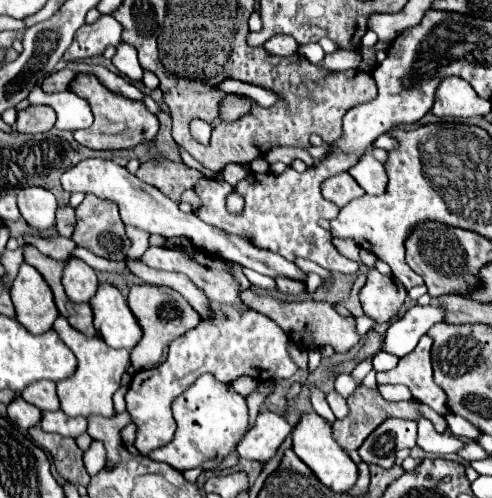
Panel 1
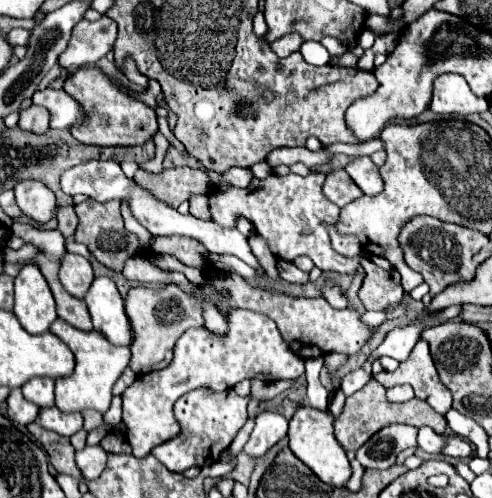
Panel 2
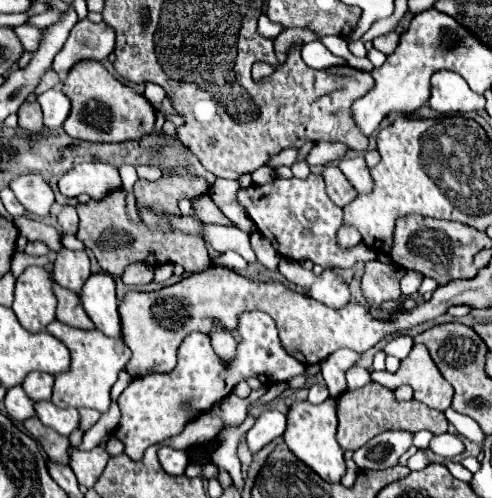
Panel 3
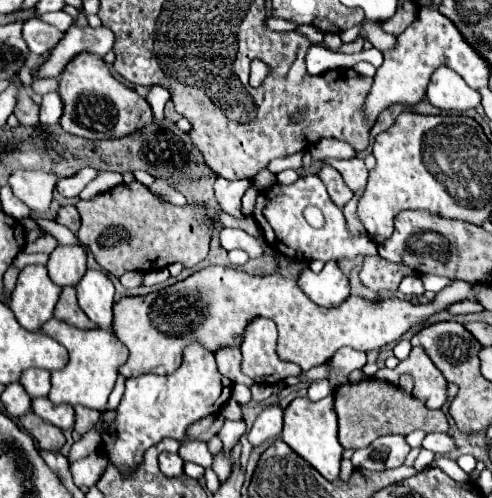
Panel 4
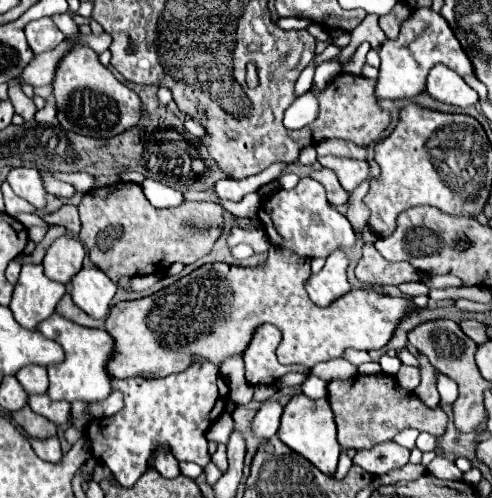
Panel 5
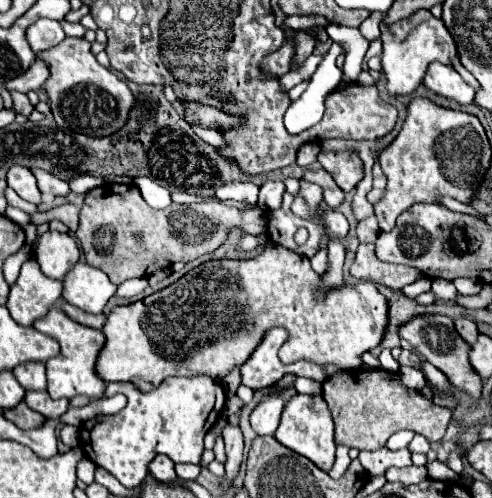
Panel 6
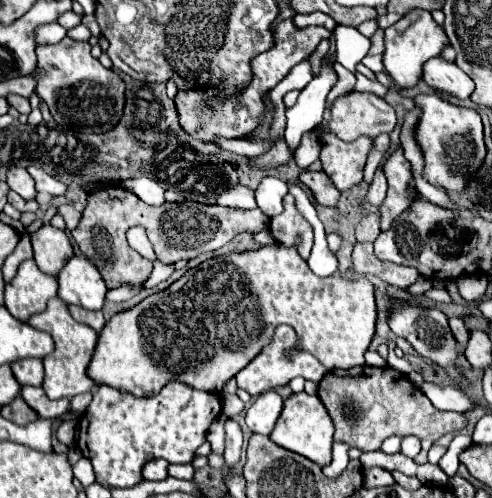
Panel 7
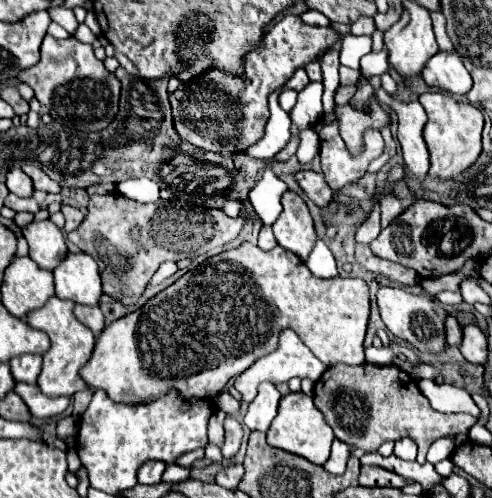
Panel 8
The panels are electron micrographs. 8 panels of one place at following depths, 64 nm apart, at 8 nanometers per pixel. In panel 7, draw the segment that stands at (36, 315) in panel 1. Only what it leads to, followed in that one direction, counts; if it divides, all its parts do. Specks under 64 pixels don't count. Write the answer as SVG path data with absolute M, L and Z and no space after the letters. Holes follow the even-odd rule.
M24 260L16 276L4 288L4 306L20 322L28 322L32 314L46 308L46 302L58 292L54 276L38 270L34 260Z

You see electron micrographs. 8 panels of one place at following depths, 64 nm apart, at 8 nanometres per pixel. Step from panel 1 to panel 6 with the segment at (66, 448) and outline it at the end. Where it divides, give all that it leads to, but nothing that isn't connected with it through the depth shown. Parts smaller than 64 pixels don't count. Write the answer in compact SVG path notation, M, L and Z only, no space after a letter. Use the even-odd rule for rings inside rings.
M24 402L16 404L16 408L4 410L4 418L8 418L10 422L14 422L18 428L24 428L24 430L36 428L36 426L40 426L44 422L44 416L40 416L38 412L28 408Z

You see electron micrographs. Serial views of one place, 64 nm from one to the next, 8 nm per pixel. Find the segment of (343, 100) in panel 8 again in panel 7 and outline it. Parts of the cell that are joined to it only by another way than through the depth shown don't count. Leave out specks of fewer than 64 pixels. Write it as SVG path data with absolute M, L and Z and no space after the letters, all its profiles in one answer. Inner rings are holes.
M360 72L355 73L356 84L350 92L372 92L381 98L385 98L388 89L378 81L372 81Z

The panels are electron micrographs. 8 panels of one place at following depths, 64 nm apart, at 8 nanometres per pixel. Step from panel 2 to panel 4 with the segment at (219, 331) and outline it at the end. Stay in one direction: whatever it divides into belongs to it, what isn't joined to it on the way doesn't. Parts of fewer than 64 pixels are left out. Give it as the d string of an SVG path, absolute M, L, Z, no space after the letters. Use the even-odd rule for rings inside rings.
M224 348L224 352L218 352L218 356L216 356L216 364L218 364L220 374L230 378L234 384L245 384L251 387L255 381L242 374L240 362L242 362L240 348Z

